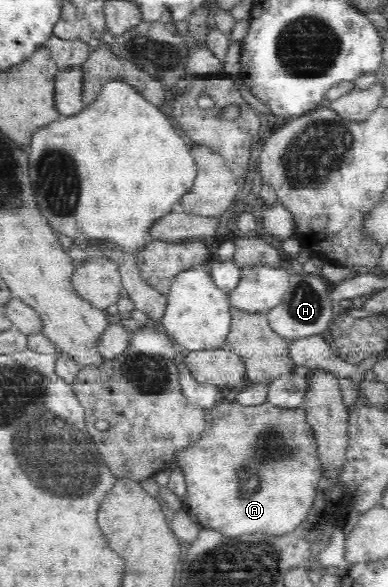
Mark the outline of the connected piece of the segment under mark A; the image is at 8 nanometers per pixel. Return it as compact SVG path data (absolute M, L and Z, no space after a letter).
M223 400L215 407L206 410L205 428L199 439L200 442L194 441L192 445L178 449L169 466L184 473L186 494L185 499L182 500L183 506L192 514L197 515L202 528L221 530L224 534L228 532L228 536L240 536L240 534L248 534L248 532L290 533L306 519L307 512L314 502L318 480L323 476L323 464L319 457L315 432L311 424L308 424L307 412L301 406L280 408L279 405L270 404L267 401L258 405L242 405L238 401L226 403Z

